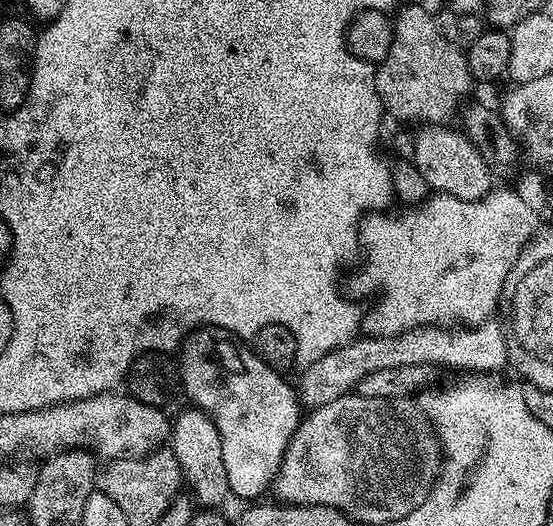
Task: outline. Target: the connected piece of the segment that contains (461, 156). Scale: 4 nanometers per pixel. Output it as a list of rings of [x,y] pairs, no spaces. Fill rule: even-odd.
[[[444,125],[439,129],[417,130],[414,138],[416,144],[411,162],[415,163],[422,177],[426,177],[429,188],[433,192],[453,195],[462,201],[474,201],[493,190],[493,168],[486,156],[478,150],[463,130],[455,131],[452,125]]]

